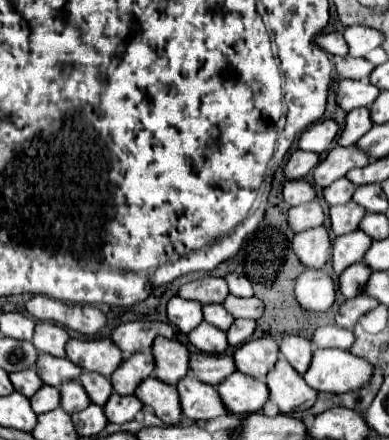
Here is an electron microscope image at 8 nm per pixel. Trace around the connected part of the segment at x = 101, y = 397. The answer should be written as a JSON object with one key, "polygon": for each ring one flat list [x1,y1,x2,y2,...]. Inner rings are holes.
{"polygon":[[85,371,79,377,79,381,81,381,81,385,85,387,85,391,89,393,89,397,91,397,91,401,95,405,105,405,109,401,109,397,113,395,113,385,101,373,89,373,89,371]]}

